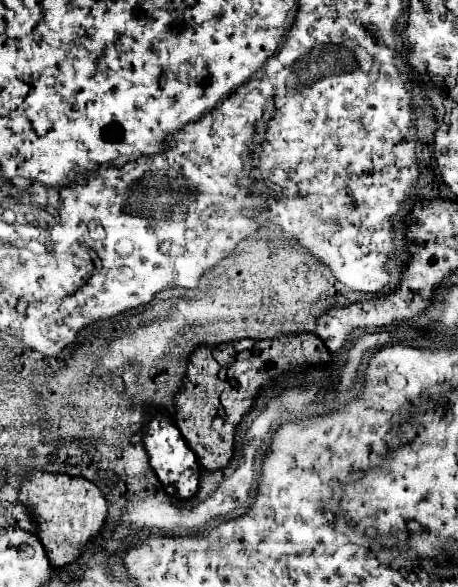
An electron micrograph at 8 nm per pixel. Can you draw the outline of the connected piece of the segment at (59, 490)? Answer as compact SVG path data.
M32 471L22 483L20 501L32 511L36 535L42 541L54 569L62 569L64 565L78 561L86 549L86 543L100 535L108 517L108 503L104 495L94 483L82 477Z

